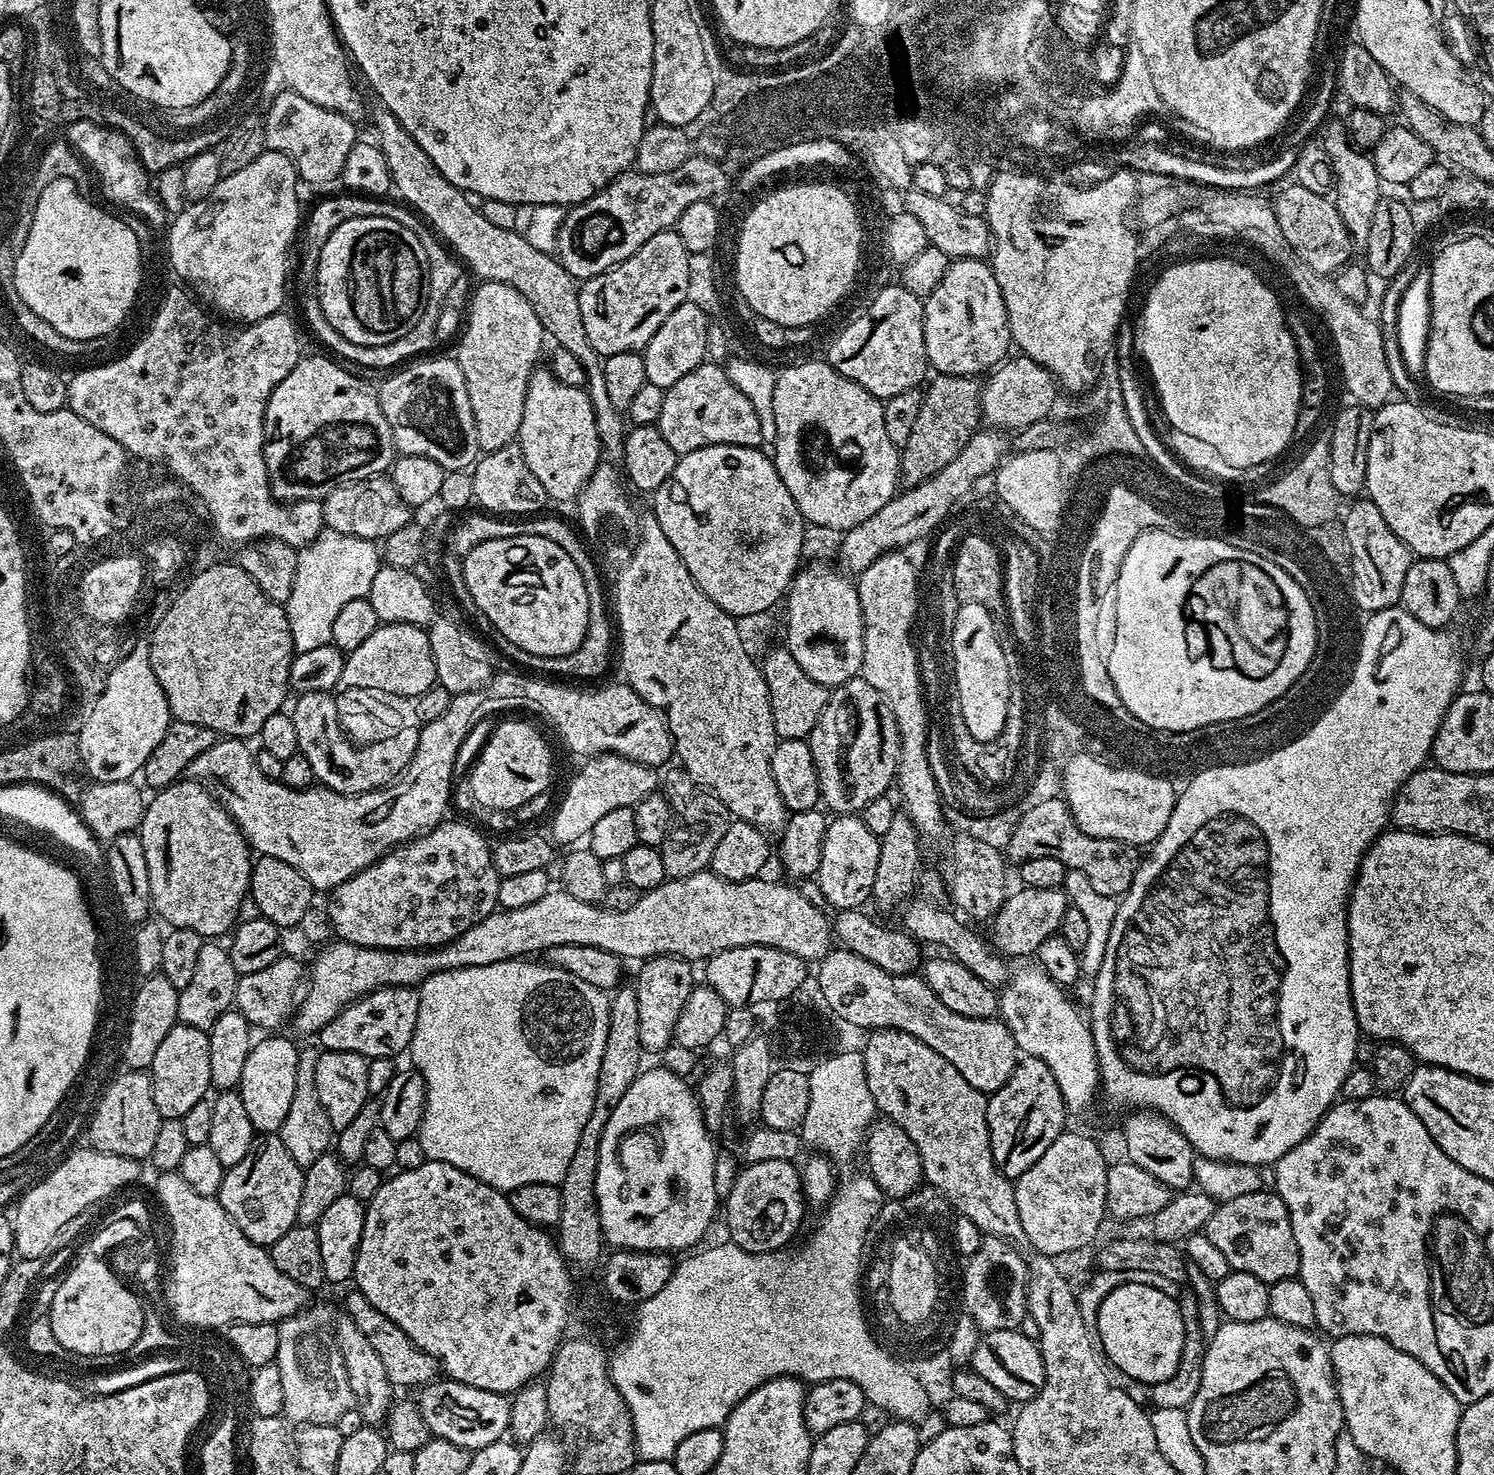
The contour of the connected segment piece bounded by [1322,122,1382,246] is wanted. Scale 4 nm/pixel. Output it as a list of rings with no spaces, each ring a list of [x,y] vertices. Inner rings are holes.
[[[1329,123],[1322,132],[1322,143],[1326,154],[1330,154],[1330,166],[1334,170],[1334,203],[1348,235],[1356,246],[1363,246],[1370,238],[1370,222],[1374,222],[1374,209],[1382,198],[1382,183],[1371,155],[1356,147],[1348,138],[1348,131],[1343,123]]]

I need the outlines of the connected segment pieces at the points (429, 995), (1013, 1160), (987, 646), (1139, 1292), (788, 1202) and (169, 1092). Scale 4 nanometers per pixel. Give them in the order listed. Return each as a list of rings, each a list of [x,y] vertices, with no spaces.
[[[517,958],[515,960],[503,960],[502,962],[494,962],[490,966],[470,966],[469,968],[451,968],[445,972],[436,972],[430,978],[426,978],[424,983],[419,985],[420,994],[420,1013],[418,1014],[418,1022],[414,1026],[414,1034],[412,1035],[412,1043],[410,1045],[410,1053],[412,1052],[411,1067],[422,1074],[422,1078],[426,1082],[426,1110],[424,1117],[420,1123],[420,1131],[418,1138],[422,1142],[422,1150],[425,1157],[429,1160],[437,1160],[438,1162],[446,1162],[450,1166],[454,1166],[458,1170],[462,1170],[466,1174],[470,1174],[474,1178],[478,1178],[478,1182],[489,1184],[492,1188],[499,1188],[501,1192],[507,1194],[512,1192],[518,1186],[530,1186],[530,1182],[546,1182],[547,1184],[559,1185],[566,1174],[566,1169],[570,1166],[570,1157],[574,1155],[574,1150],[578,1150],[578,1138],[582,1138],[582,1129],[586,1127],[586,1118],[590,1118],[590,1110],[594,1110],[594,1094],[598,1086],[598,1062],[602,1058],[602,1050],[606,1046],[606,1030],[608,1029],[608,1000],[605,993],[600,989],[590,986],[590,982],[582,982],[582,978],[574,978],[574,974],[570,974],[561,968],[553,968],[547,962],[535,964],[532,958]]]
[[[1021,1055],[1010,1078],[988,1096],[988,1133],[996,1169],[1013,1182],[1026,1174],[1026,1170],[1046,1154],[1046,1146],[1065,1131],[1064,1116],[1062,1090],[1058,1090],[1050,1066],[1033,1056]]]
[[[960,604],[957,616],[954,618],[954,666],[958,670],[958,698],[962,702],[962,718],[966,722],[966,730],[978,738],[978,742],[990,742],[990,738],[998,738],[1002,734],[1002,726],[1006,726],[1008,717],[1008,703],[1010,693],[1007,690],[1007,677],[1005,675],[1002,646],[996,633],[998,624],[993,620],[986,606],[977,604]]]
[[[1122,1285],[1112,1289],[1097,1314],[1103,1355],[1112,1368],[1147,1384],[1166,1382],[1178,1370],[1182,1358],[1184,1330],[1179,1303],[1154,1286]]]
[[[793,1161],[748,1164],[737,1175],[726,1198],[728,1232],[731,1243],[747,1252],[779,1252],[787,1249],[792,1235],[804,1220],[804,1182],[802,1172]]]
[[[179,1022],[173,1025],[166,1038],[158,1045],[158,1054],[154,1054],[150,1075],[154,1090],[154,1106],[158,1106],[160,1117],[181,1120],[199,1100],[209,1095],[212,1088],[210,1042],[207,1032]]]

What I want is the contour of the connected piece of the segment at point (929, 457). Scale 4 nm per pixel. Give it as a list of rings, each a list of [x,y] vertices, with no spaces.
[[[937,375],[932,385],[923,389],[922,410],[918,410],[918,418],[910,429],[910,438],[899,449],[900,480],[905,485],[921,484],[942,470],[970,442],[972,433],[981,427],[979,379],[970,376]]]

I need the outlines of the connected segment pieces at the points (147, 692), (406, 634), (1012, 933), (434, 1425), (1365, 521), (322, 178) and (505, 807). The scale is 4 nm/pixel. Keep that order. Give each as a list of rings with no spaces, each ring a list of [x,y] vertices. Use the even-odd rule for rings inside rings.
[[[138,647],[131,659],[124,661],[112,675],[108,692],[100,700],[99,708],[84,728],[84,759],[96,774],[95,783],[132,780],[143,769],[146,758],[154,754],[154,746],[162,742],[170,723],[168,703],[154,678],[150,658],[144,647]]]
[[[381,624],[362,646],[358,646],[358,650],[347,653],[340,684],[346,688],[369,688],[405,698],[420,697],[436,684],[427,631],[415,624]]]
[[[1017,887],[1017,892],[1005,895],[1004,904],[997,910],[991,921],[992,936],[990,943],[1001,956],[1031,957],[1042,946],[1046,938],[1057,935],[1060,931],[1060,923],[1070,906],[1068,896],[1063,887],[1050,890],[1034,890],[1033,888]]]
[[[437,1378],[419,1389],[418,1403],[422,1418],[426,1418],[426,1426],[432,1431],[433,1437],[454,1442],[454,1446],[475,1450],[490,1446],[490,1442],[498,1442],[509,1435],[512,1402],[503,1392],[478,1390],[478,1386]]]
[[[1355,499],[1344,516],[1346,547],[1351,552],[1352,598],[1359,611],[1366,614],[1395,607],[1400,602],[1406,572],[1414,561],[1408,547],[1386,524],[1382,512],[1372,500]]]
[[[280,90],[272,107],[262,112],[262,118],[265,149],[290,158],[303,183],[304,180],[308,184],[339,181],[342,165],[358,139],[356,122],[351,117],[326,110],[326,106],[317,106],[297,92]]]
[[[504,720],[495,725],[492,735],[479,749],[480,757],[472,768],[472,799],[501,814],[517,810],[535,795],[549,791],[552,780],[552,752],[544,736],[524,720]]]

